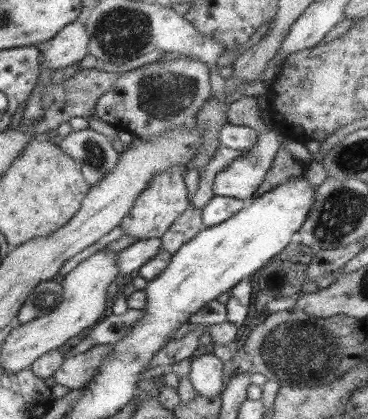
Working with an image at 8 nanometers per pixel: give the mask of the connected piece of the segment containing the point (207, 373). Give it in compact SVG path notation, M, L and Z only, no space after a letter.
M203 354L192 358L189 380L197 395L212 399L225 390L224 363L214 354Z

